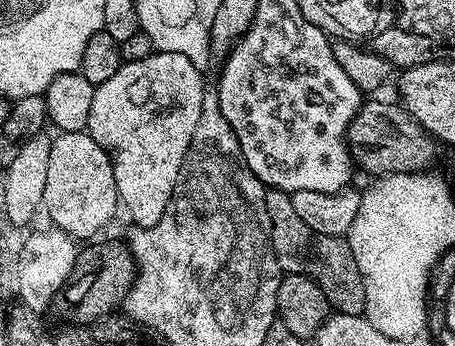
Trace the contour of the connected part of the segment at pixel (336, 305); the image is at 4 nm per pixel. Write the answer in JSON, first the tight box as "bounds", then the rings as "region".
{"bounds":[265,189,366,315],"region":[[[275,189],[265,190],[266,213],[270,221],[268,234],[272,237],[272,252],[281,272],[290,275],[305,275],[318,284],[333,312],[341,315],[363,315],[366,305],[366,289],[362,273],[358,273],[358,261],[350,249],[347,238],[338,235],[314,233],[310,225],[299,219],[292,204],[291,194]]]}

